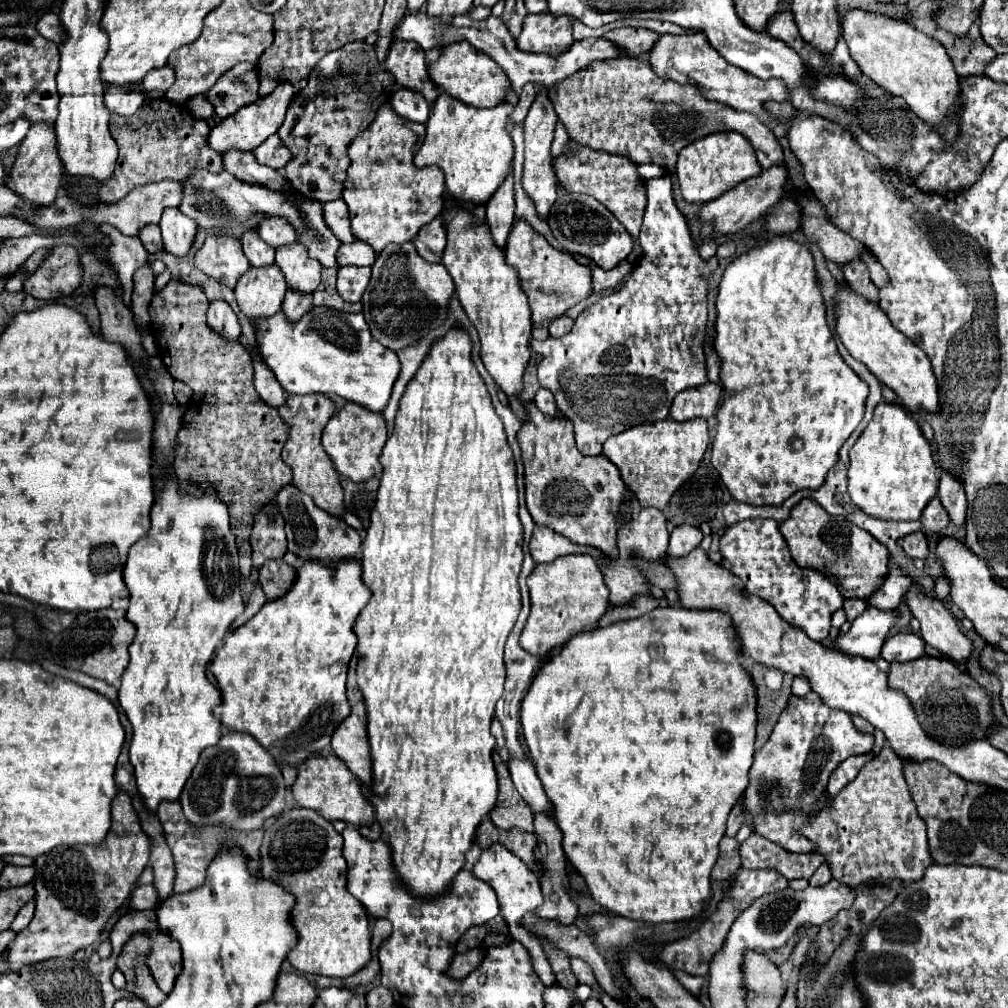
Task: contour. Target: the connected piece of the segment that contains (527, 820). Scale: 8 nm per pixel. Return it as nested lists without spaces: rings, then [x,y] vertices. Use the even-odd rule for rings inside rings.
[[[494,751],[494,765],[496,765],[496,773],[498,773],[498,803],[490,813],[490,819],[494,821],[494,825],[504,831],[510,831],[514,827],[522,829],[522,831],[532,831],[532,819],[534,813],[528,807],[528,803],[520,797],[520,793],[516,791],[510,775],[508,775],[508,767],[506,761],[502,761],[502,757],[498,755],[498,751]]]

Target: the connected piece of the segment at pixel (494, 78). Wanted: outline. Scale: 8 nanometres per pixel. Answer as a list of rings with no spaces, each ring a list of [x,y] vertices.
[[[466,41],[452,43],[440,49],[440,59],[432,63],[428,71],[430,71],[430,79],[438,87],[442,87],[444,93],[472,107],[496,107],[502,101],[506,101],[506,93],[512,87],[502,67],[498,67],[488,55],[484,55],[482,51],[476,51],[476,47],[472,47]]]

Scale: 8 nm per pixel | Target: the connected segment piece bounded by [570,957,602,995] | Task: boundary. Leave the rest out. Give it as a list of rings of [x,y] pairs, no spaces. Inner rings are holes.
[[[574,957],[570,963],[572,963],[572,971],[574,971],[578,983],[588,983],[588,985],[592,987],[592,991],[594,991],[596,995],[600,995],[602,991],[600,991],[600,987],[596,987],[596,979],[594,979],[594,973],[592,973],[590,965],[584,963],[584,961],[578,959],[578,957]]]

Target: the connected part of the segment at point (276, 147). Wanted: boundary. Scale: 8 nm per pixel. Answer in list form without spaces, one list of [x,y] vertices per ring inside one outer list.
[[[278,135],[268,137],[260,147],[253,150],[253,153],[257,161],[272,169],[282,169],[292,159],[292,153],[288,151],[288,147],[284,147],[284,143],[280,143]]]

